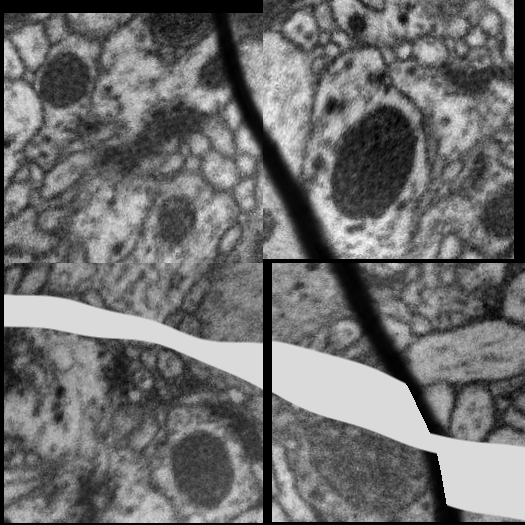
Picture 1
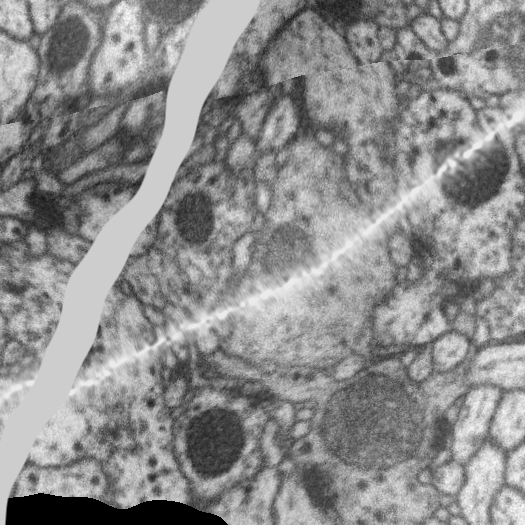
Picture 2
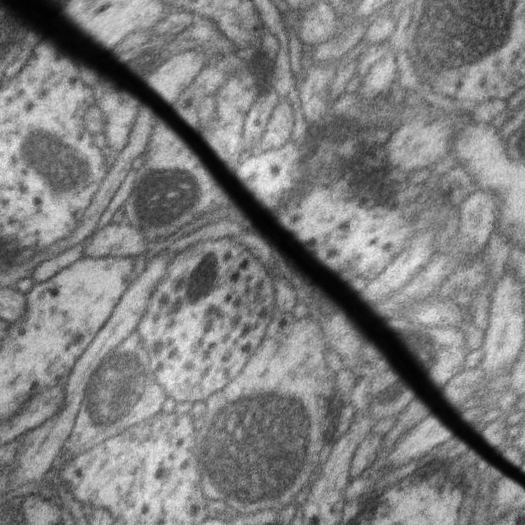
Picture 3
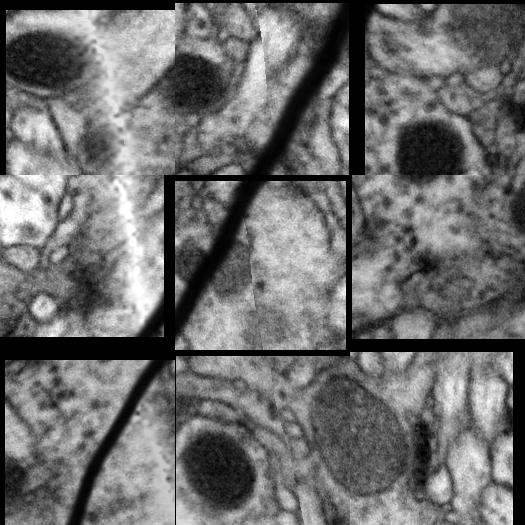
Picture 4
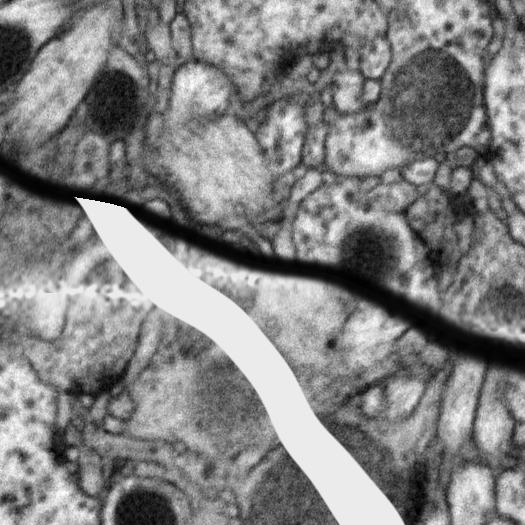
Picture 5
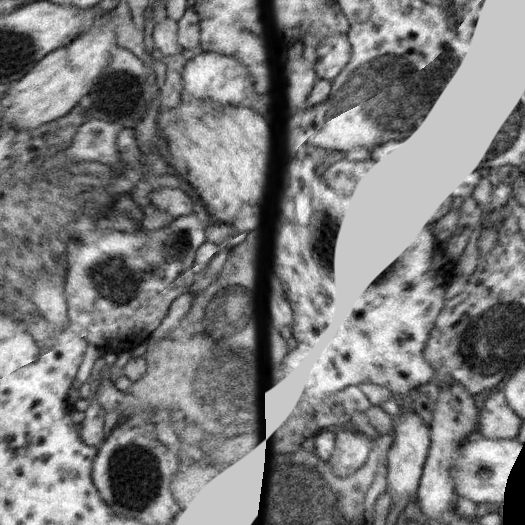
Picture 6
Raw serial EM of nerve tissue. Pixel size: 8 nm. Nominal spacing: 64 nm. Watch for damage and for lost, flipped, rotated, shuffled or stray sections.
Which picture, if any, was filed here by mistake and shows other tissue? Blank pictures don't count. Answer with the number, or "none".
3

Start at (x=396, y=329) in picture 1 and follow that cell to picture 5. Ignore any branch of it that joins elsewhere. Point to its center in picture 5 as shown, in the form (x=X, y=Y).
(x=404, y=393)

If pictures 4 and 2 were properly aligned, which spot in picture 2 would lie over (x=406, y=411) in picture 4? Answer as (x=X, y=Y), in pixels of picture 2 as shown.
(x=433, y=409)

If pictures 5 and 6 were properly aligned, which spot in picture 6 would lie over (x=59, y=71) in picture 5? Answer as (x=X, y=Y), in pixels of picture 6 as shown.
(x=63, y=74)

